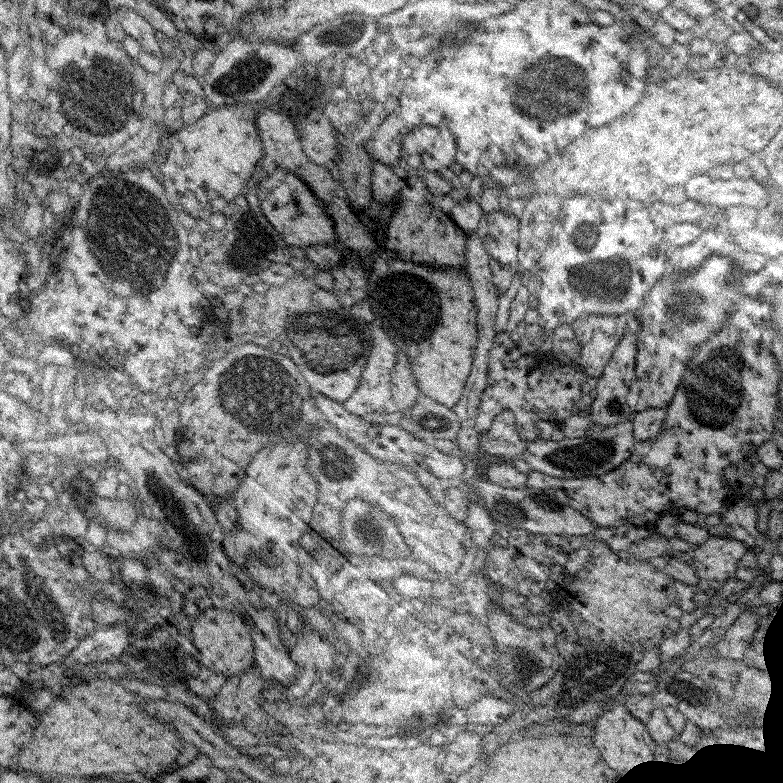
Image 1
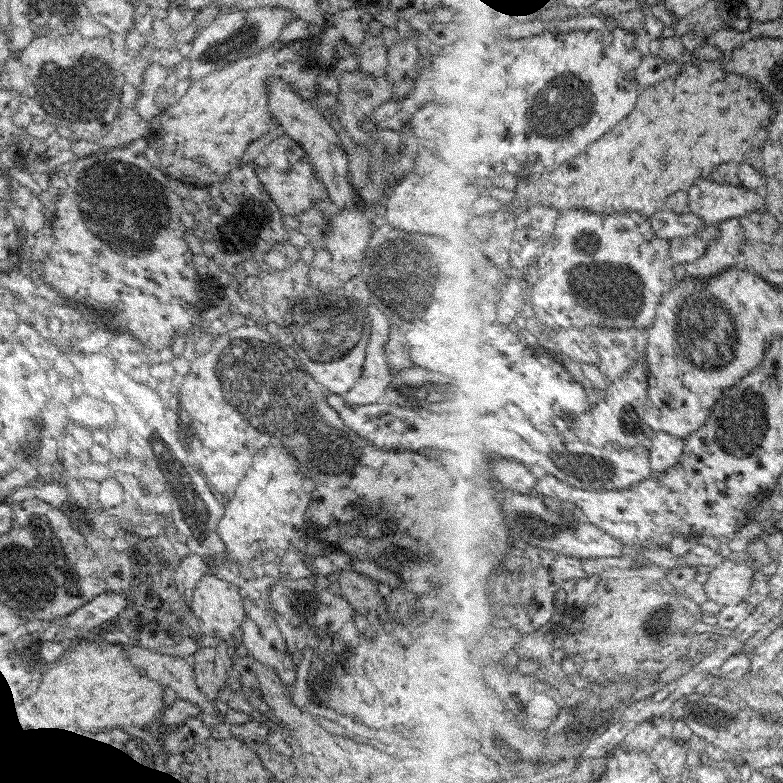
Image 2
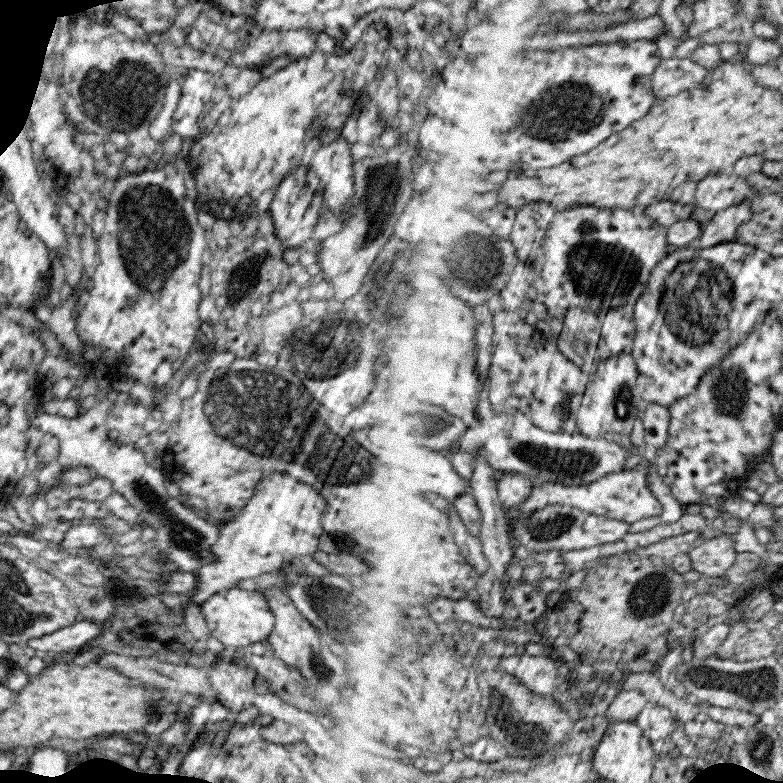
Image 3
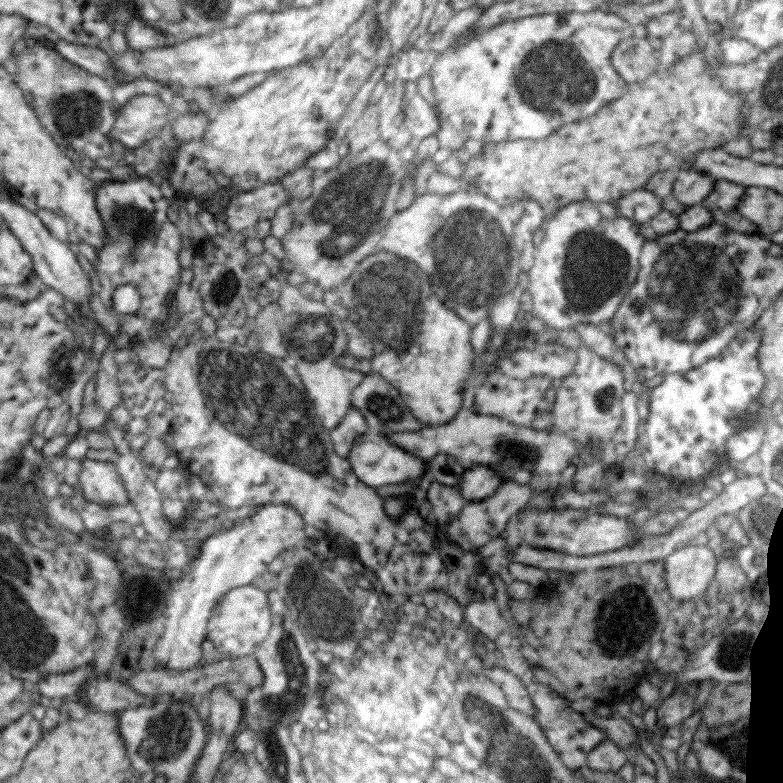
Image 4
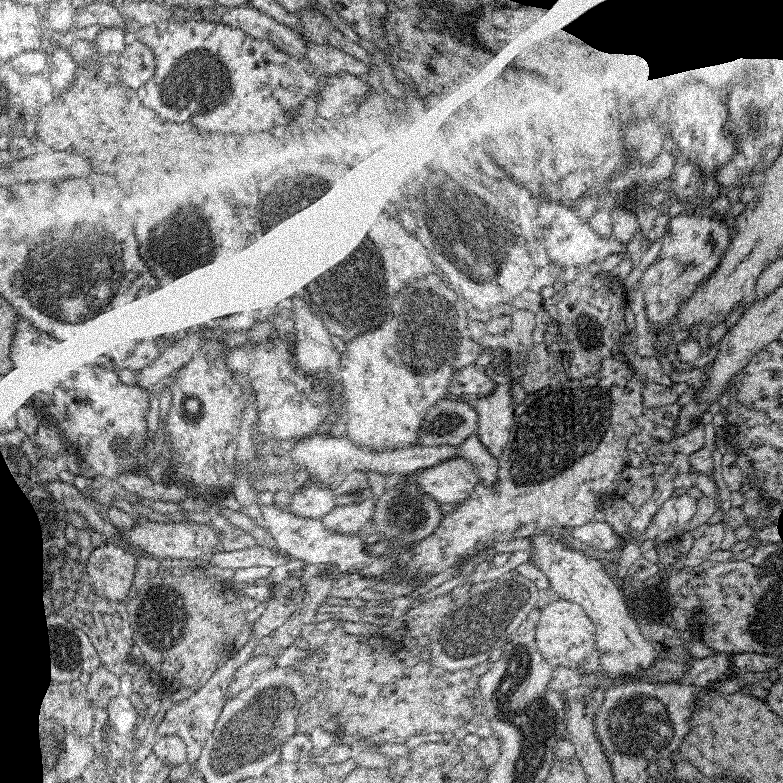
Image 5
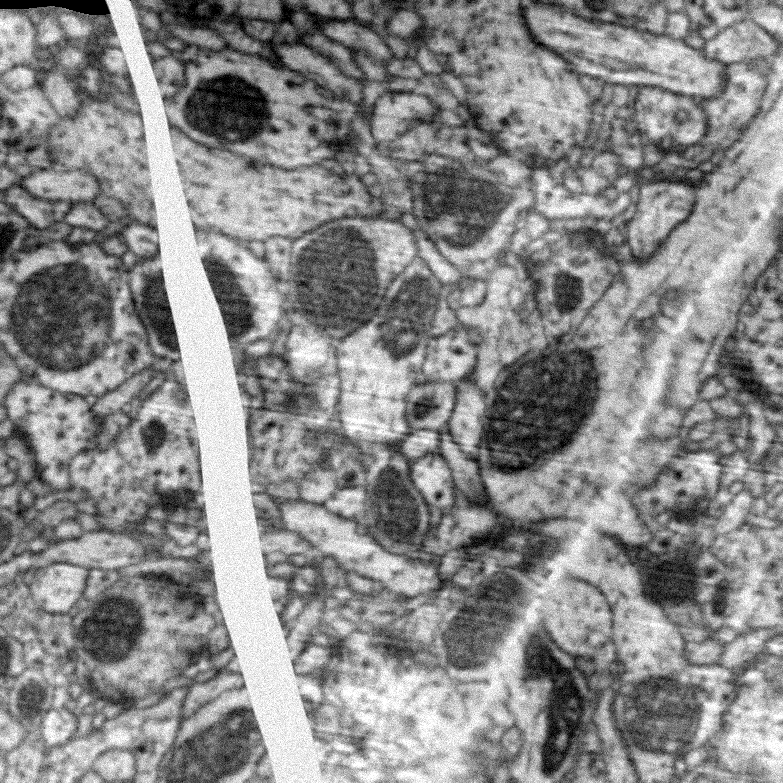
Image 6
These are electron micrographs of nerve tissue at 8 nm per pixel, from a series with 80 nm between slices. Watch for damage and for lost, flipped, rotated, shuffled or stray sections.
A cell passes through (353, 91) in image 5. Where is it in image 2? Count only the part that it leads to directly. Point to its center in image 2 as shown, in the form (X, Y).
(437, 122)

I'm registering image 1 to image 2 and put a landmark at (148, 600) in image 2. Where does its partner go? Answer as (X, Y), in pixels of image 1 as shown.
(142, 640)

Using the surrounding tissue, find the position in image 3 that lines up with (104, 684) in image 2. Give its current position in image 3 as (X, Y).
(96, 692)

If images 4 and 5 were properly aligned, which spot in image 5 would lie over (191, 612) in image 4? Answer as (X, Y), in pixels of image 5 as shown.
(611, 619)

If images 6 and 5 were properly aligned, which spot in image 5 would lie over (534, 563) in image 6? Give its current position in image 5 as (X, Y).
(541, 561)

